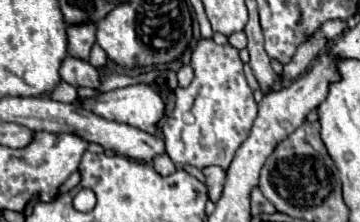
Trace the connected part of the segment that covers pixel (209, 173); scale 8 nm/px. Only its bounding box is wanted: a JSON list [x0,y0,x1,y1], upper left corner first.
[201,166,227,202]

